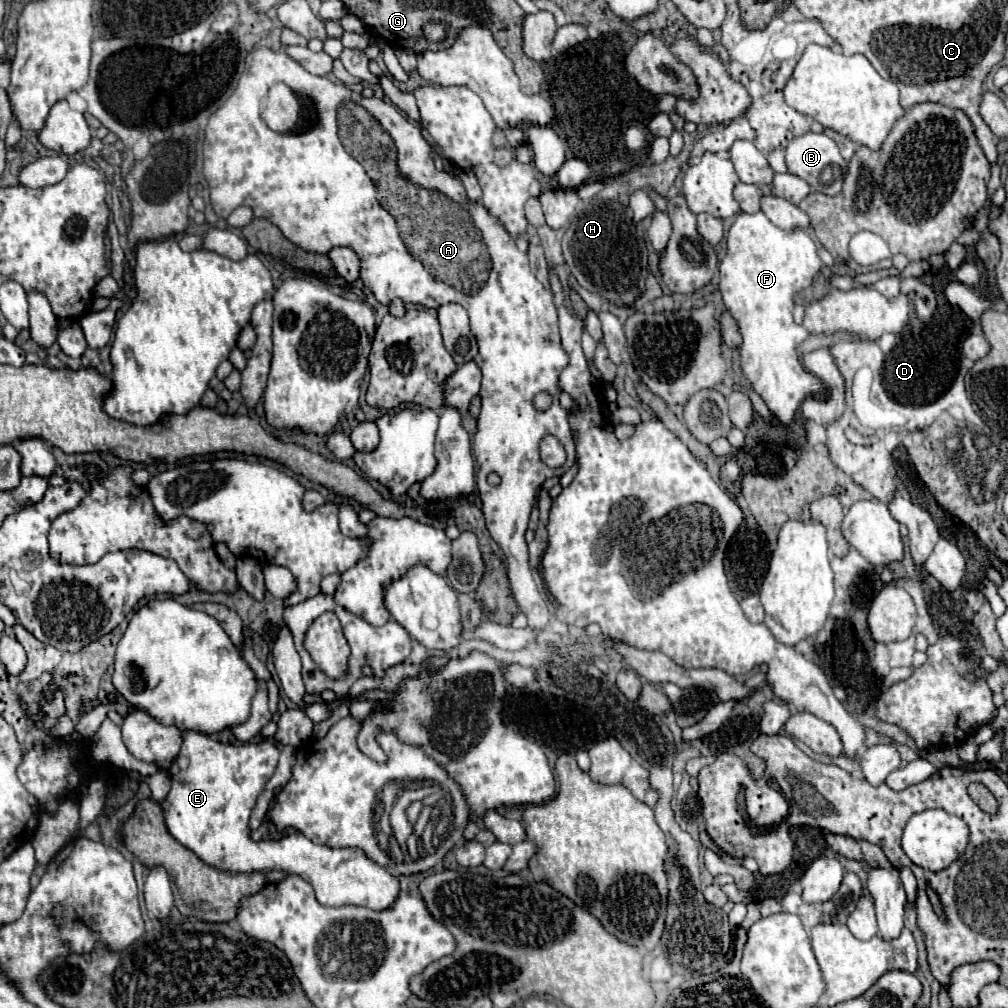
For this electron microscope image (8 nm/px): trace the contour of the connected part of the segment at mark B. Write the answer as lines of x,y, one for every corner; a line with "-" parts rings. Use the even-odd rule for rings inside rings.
806,132
804,136
796,136
788,148
786,148
786,164
788,172
794,176
800,176
802,180
808,180
812,192
822,192
826,196
836,196
842,190
842,182
848,170
848,162
842,158
838,144
828,138
826,134
814,134

